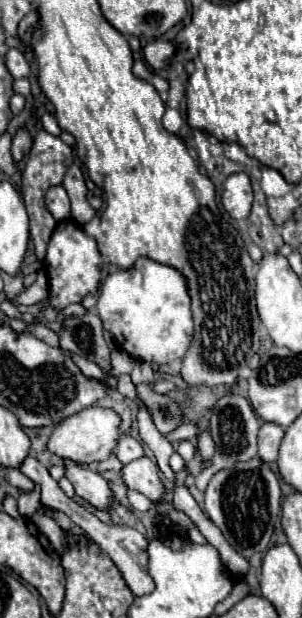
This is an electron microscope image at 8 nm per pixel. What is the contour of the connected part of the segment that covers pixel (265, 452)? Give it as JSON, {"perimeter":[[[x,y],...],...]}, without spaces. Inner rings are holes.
{"perimeter":[[[263,423],[259,429],[259,457],[265,463],[271,463],[277,459],[277,451],[279,451],[279,443],[285,435],[285,429],[275,425],[275,423]]]}

